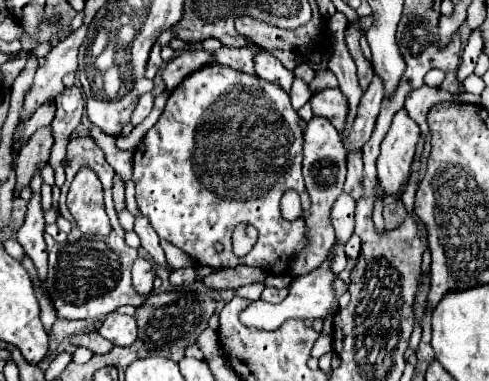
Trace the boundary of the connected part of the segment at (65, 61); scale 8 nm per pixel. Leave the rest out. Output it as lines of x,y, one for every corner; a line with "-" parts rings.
87,25
71,33
67,39
59,41
59,45
47,53
45,61
39,65
35,79
25,95
23,111
17,127
21,127
23,121
27,121
45,101
55,99
65,89
61,77
77,69
77,51
79,45
85,41
85,35
87,35

